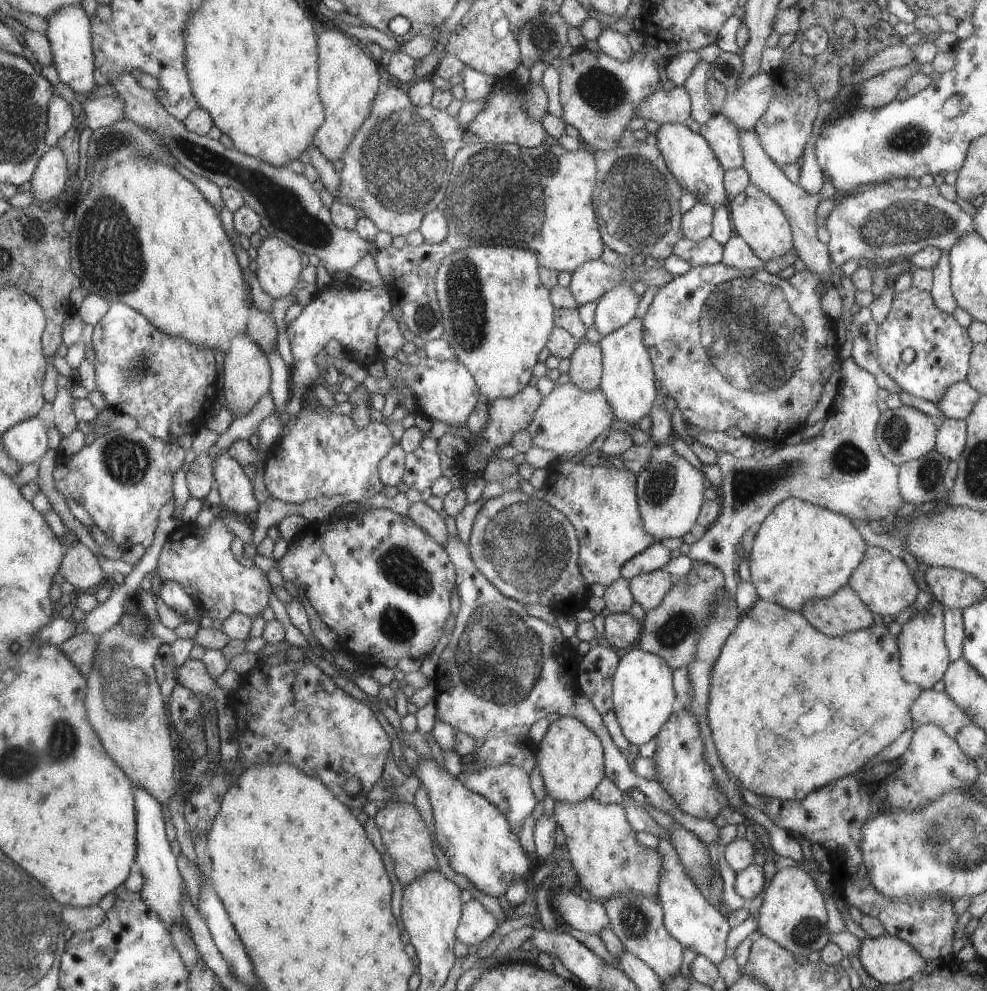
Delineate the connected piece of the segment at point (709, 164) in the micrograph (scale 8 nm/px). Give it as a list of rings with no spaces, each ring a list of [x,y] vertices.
[[[665,122],[659,124],[653,134],[659,154],[666,162],[670,174],[679,180],[679,186],[683,186],[685,192],[691,192],[698,202],[709,204],[713,211],[719,208],[725,200],[725,187],[723,186],[723,167],[715,160],[715,154],[706,140],[699,134],[694,134],[686,124],[677,122]]]

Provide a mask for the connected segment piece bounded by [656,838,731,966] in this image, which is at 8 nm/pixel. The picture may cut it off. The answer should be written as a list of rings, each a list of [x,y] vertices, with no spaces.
[[[665,838],[658,840],[657,854],[663,862],[662,872],[659,872],[659,892],[657,897],[662,906],[663,924],[679,944],[692,949],[697,955],[705,956],[713,966],[717,966],[725,956],[728,956],[725,940],[731,928],[725,915],[713,908],[701,895],[699,890],[685,874],[679,864],[675,850]]]

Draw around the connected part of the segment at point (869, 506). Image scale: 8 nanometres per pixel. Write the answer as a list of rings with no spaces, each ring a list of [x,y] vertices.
[[[846,351],[841,362],[841,378],[835,400],[830,413],[825,417],[825,425],[817,436],[801,440],[798,444],[783,444],[767,458],[755,460],[753,457],[735,458],[731,452],[717,452],[716,466],[722,475],[719,499],[721,510],[719,517],[706,528],[703,536],[693,542],[687,550],[687,558],[692,562],[710,563],[718,568],[724,579],[724,589],[728,596],[735,598],[736,581],[733,578],[733,561],[735,548],[741,541],[745,531],[757,527],[763,518],[770,514],[776,505],[794,497],[813,503],[816,506],[826,507],[838,514],[845,514],[853,520],[867,520],[867,522],[890,517],[901,501],[898,491],[898,467],[891,464],[882,452],[879,451],[876,430],[880,411],[878,409],[877,389],[875,376],[859,367]]]

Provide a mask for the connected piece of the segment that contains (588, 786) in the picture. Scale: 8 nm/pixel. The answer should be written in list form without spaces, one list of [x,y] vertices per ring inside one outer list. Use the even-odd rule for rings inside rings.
[[[559,717],[535,746],[536,765],[543,779],[544,792],[554,802],[583,802],[603,780],[605,751],[601,740],[589,727],[573,717]]]

